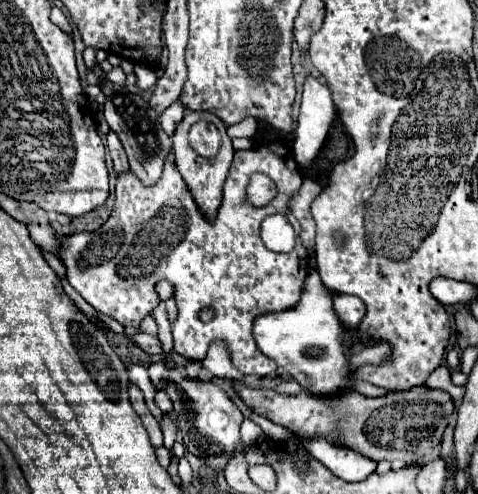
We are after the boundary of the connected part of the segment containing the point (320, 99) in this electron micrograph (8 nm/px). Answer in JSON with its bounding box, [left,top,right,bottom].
[293,75,335,167]

